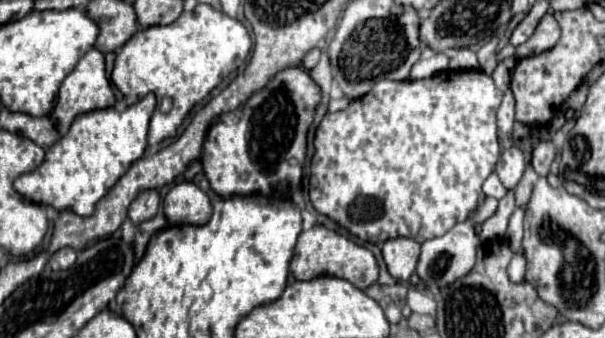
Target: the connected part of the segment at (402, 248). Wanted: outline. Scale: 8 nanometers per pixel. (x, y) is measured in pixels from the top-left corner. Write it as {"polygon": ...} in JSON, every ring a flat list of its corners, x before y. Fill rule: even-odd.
{"polygon":[[393,238,383,244,383,260,387,264,387,270,397,280,409,280,409,276,415,272,417,258,419,258,421,244,411,238]]}

